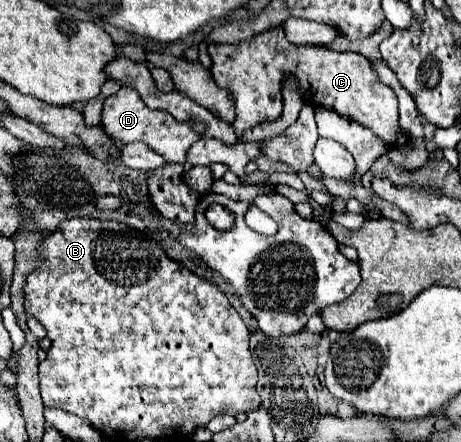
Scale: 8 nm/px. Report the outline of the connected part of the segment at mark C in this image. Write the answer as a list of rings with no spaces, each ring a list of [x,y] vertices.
[[[276,26],[250,42],[240,44],[210,44],[212,58],[212,78],[214,82],[232,94],[236,118],[232,128],[242,142],[242,134],[254,128],[260,122],[272,122],[280,118],[282,102],[282,82],[288,76],[294,76],[300,94],[306,102],[312,102],[314,108],[334,110],[340,116],[346,116],[366,128],[370,128],[378,138],[382,138],[388,148],[402,150],[408,146],[408,134],[398,124],[398,98],[390,86],[378,82],[376,74],[370,68],[370,60],[354,52],[336,52],[326,50],[324,46],[296,46],[286,40],[284,28]]]

